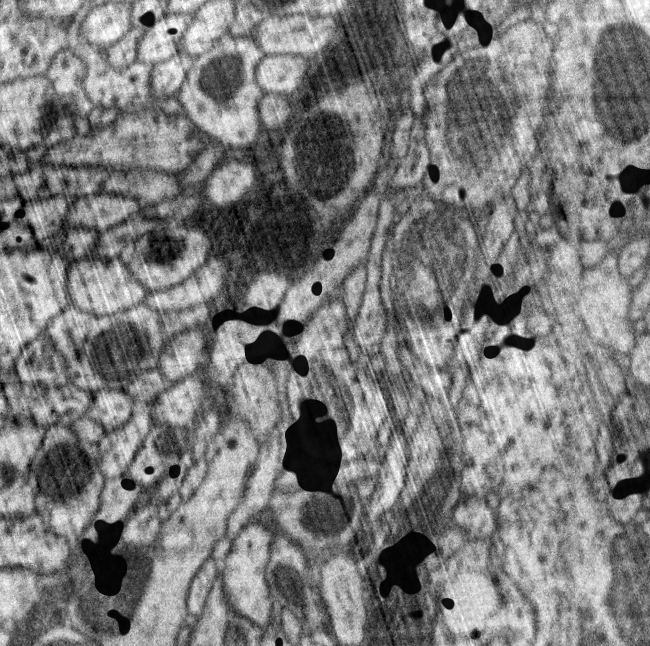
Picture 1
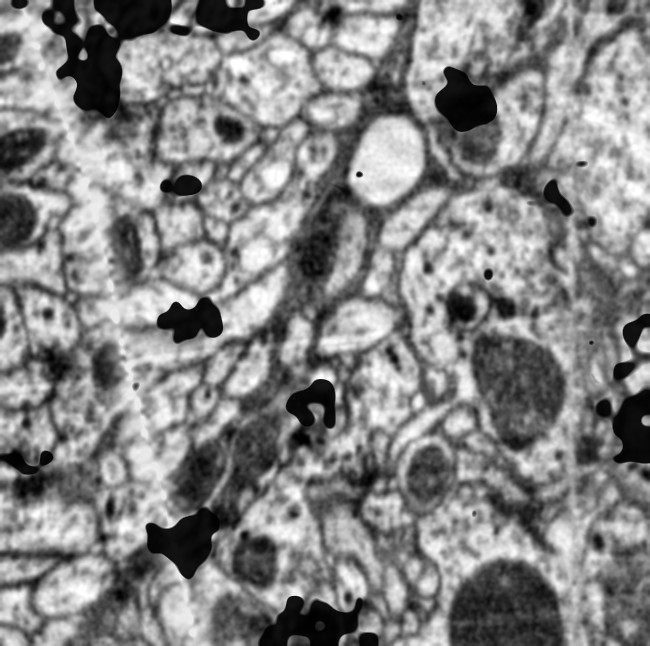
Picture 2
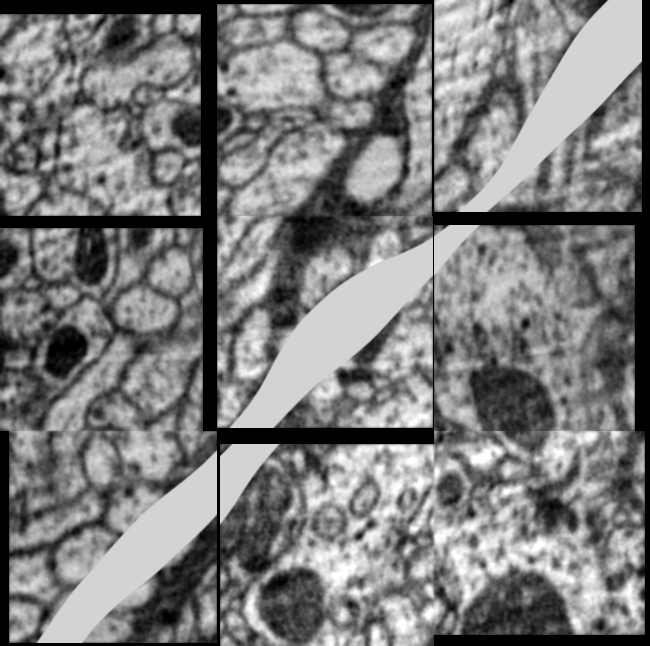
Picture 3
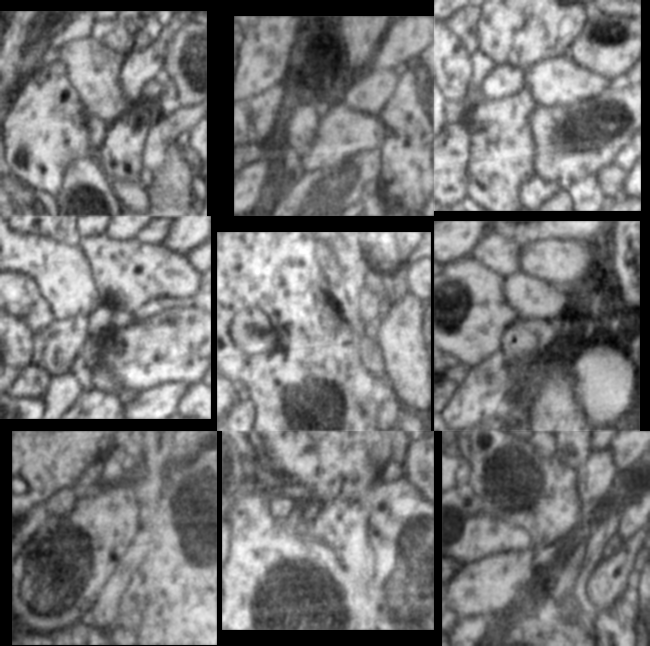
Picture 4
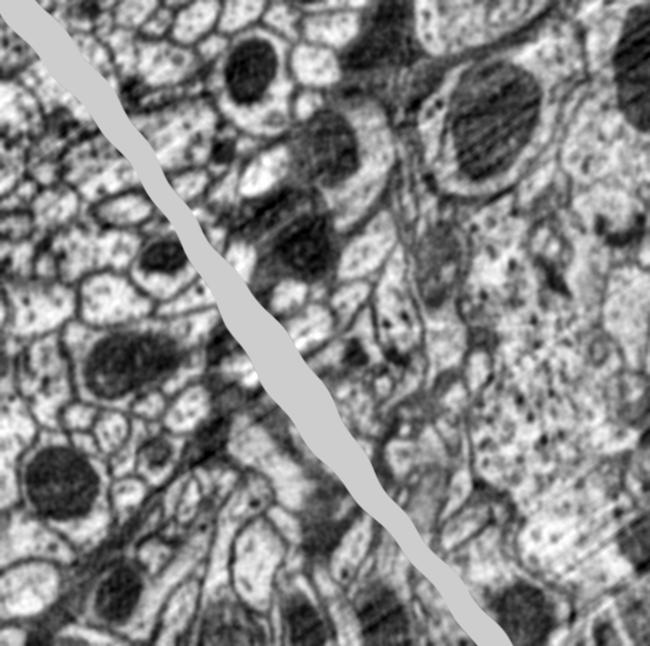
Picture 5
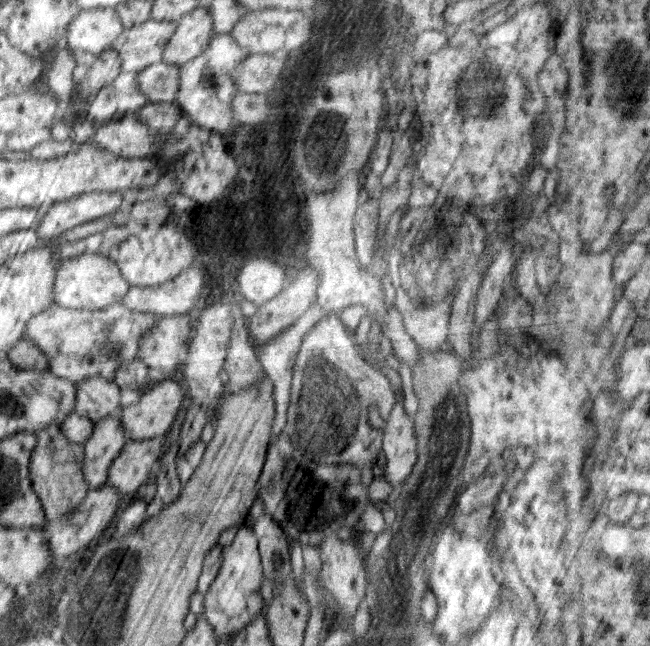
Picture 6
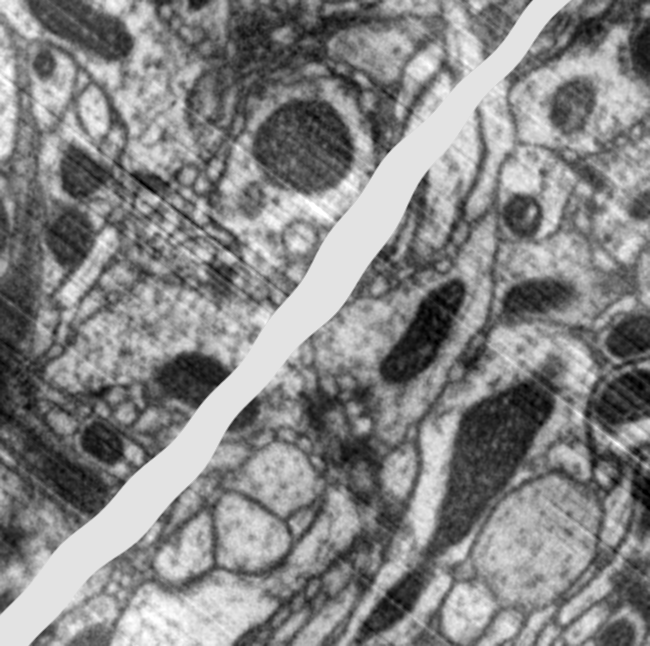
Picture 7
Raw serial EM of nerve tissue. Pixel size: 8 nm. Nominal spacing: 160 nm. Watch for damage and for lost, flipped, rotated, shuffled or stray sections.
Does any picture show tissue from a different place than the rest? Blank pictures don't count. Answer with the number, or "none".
7

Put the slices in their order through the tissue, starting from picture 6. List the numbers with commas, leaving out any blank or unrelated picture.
6, 1, 5, 4, 2, 3

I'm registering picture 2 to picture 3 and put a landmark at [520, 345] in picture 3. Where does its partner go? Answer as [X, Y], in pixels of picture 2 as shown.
[518, 315]

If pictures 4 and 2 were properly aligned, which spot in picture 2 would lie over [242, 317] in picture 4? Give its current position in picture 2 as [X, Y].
[459, 293]

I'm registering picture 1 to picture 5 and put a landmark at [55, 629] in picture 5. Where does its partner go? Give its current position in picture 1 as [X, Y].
[58, 627]

